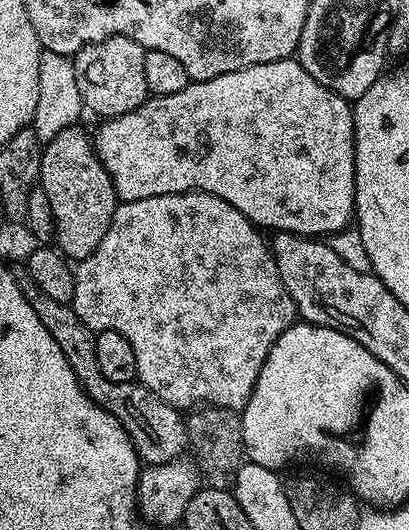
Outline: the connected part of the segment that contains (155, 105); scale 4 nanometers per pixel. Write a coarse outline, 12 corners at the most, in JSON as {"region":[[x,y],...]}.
{"region":[[297,59],[150,96],[93,133],[119,201],[355,219],[351,101]]}

